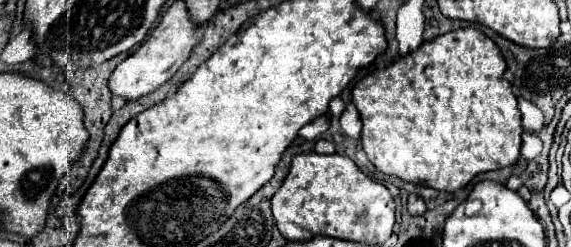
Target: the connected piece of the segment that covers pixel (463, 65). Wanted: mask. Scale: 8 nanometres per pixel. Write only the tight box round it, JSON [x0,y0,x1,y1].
[352,27,522,193]

